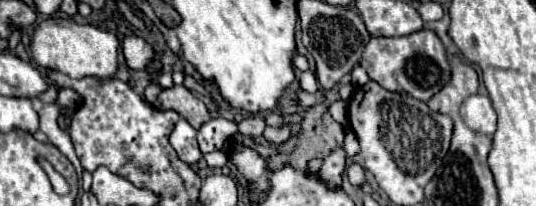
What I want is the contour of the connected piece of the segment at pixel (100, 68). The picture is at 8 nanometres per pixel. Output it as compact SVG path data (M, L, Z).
M48 18L38 22L32 36L32 54L36 64L68 74L70 78L94 76L100 80L114 78L118 72L118 38L94 26L76 24L70 18Z

